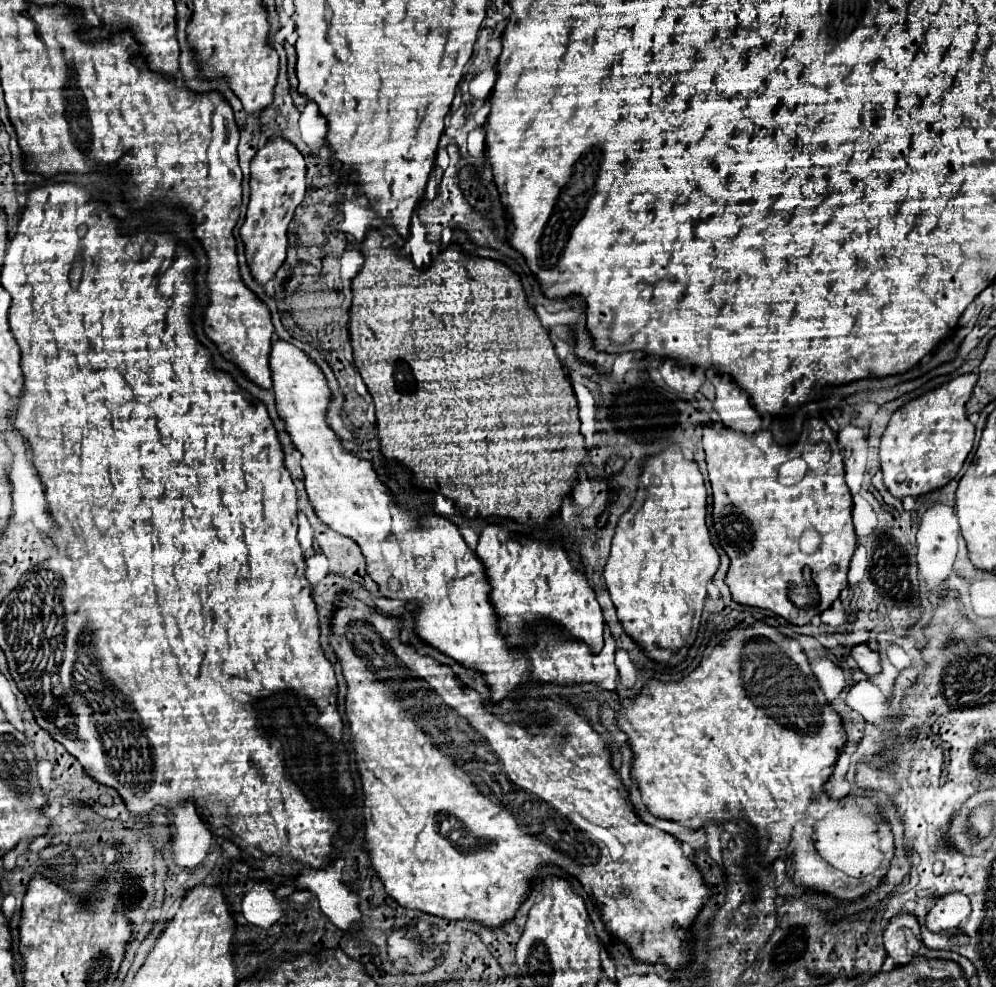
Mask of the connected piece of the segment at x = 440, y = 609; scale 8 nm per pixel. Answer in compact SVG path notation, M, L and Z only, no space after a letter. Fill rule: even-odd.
M275 341L269 363L271 363L277 413L285 421L285 431L289 433L291 443L303 455L301 467L305 473L305 489L307 489L309 503L315 509L315 515L333 531L347 535L361 547L361 553L367 561L367 573L379 585L379 593L383 597L405 599L415 605L413 609L415 633L423 643L455 659L459 665L479 671L485 677L485 683L491 691L489 701L495 705L511 697L511 693L521 685L525 685L527 681L555 683L555 685L593 683L593 685L601 685L601 689L605 691L615 691L617 687L615 639L611 637L607 625L605 625L605 645L599 655L589 653L589 647L581 645L579 641L569 641L561 637L561 633L557 633L557 629L549 629L549 625L541 625L541 629L533 629L533 637L537 637L537 645L533 645L533 649L527 649L525 653L509 653L509 649L505 649L505 641L501 641L497 633L497 617L493 617L493 605L489 605L489 583L485 581L485 567L481 565L479 557L469 549L459 529L451 521L437 517L433 513L419 517L419 511L403 511L397 503L393 503L389 489L379 481L377 473L373 471L373 465L369 461L357 459L355 455L343 449L341 441L325 421L325 411L331 401L325 375L303 351L299 351L291 343ZM391 579L401 581L399 591L389 589Z

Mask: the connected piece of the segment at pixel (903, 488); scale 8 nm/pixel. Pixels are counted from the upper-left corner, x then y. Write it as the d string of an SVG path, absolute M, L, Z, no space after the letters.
M975 373L961 375L893 413L879 445L883 483L893 497L905 499L931 493L945 487L961 471L975 437L975 427L965 411L975 383Z

